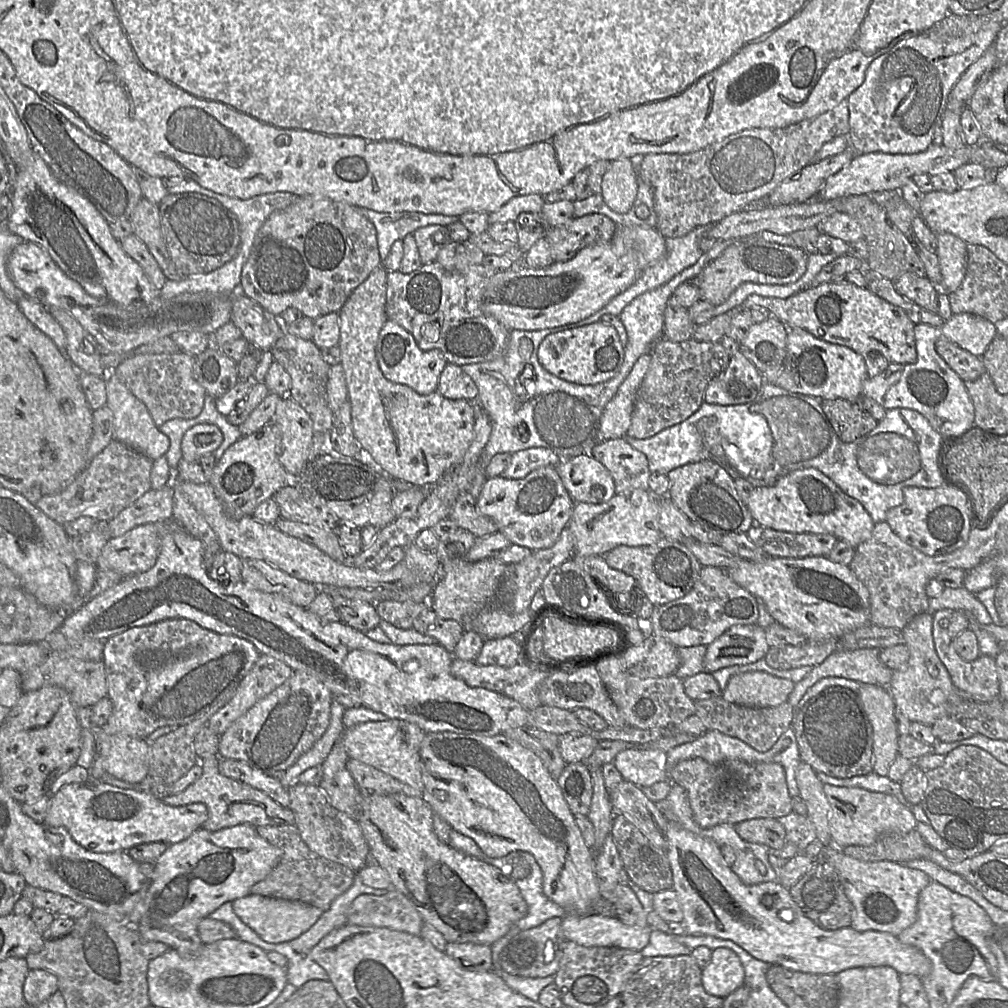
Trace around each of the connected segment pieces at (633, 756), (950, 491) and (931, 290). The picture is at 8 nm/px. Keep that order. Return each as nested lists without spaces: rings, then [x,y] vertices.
[[[627,748],[619,752],[612,763],[625,781],[640,788],[670,780],[667,753],[659,749]]]
[[[945,483],[937,488],[909,486],[904,488],[904,500],[886,513],[885,522],[905,543],[928,556],[951,553],[967,541],[973,527],[969,493],[956,484]]]
[[[906,272],[894,281],[894,287],[898,293],[920,307],[937,313],[938,296],[941,289],[927,277],[920,277],[915,273]]]

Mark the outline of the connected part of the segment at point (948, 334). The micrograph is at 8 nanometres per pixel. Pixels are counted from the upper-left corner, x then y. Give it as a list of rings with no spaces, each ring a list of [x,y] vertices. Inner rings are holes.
[[[953,315],[940,327],[940,333],[962,349],[981,357],[998,335],[995,324],[977,315]]]

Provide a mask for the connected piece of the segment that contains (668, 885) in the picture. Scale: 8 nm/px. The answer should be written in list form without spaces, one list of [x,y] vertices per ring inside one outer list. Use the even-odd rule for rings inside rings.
[[[616,814],[611,835],[616,843],[624,870],[637,886],[651,894],[673,889],[673,872],[666,851],[653,845],[625,816]]]

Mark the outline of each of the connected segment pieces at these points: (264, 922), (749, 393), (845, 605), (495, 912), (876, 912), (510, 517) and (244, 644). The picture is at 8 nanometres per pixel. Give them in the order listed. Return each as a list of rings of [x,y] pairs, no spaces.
[[[248,894],[232,901],[233,911],[263,940],[281,943],[292,940],[307,931],[321,916],[323,910],[302,901]]]
[[[740,351],[731,356],[726,370],[708,384],[704,402],[723,406],[750,403],[764,383],[763,375]]]
[[[827,556],[767,557],[762,561],[741,559],[736,566],[726,570],[734,582],[756,598],[762,599],[776,622],[804,636],[806,640],[840,640],[848,632],[869,623],[870,602],[867,588],[848,566],[835,563]]]
[[[363,792],[362,814],[358,823],[369,845],[372,860],[389,873],[391,888],[402,892],[413,902],[426,924],[437,929],[448,942],[491,946],[514,929],[516,922],[526,915],[527,903],[519,888],[497,867],[439,840],[433,829],[433,815],[431,806],[420,797]]]
[[[833,846],[824,847],[817,860],[833,865],[841,879],[845,894],[854,907],[850,928],[858,932],[873,930],[898,936],[916,921],[918,897],[931,881],[923,871],[891,861],[859,861]]]
[[[554,467],[538,468],[522,479],[508,479],[501,475],[489,478],[476,499],[477,510],[495,523],[498,532],[502,533],[511,545],[526,547],[531,551],[550,548],[555,544],[562,530],[568,526],[574,505],[575,502]]]
[[[185,618],[133,627],[115,635],[106,640],[103,651],[107,697],[112,701],[113,712],[103,726],[94,727],[95,735],[127,735],[146,739],[160,727],[180,727],[203,716],[215,705],[222,708],[260,655],[256,647],[245,639],[213,632]]]

